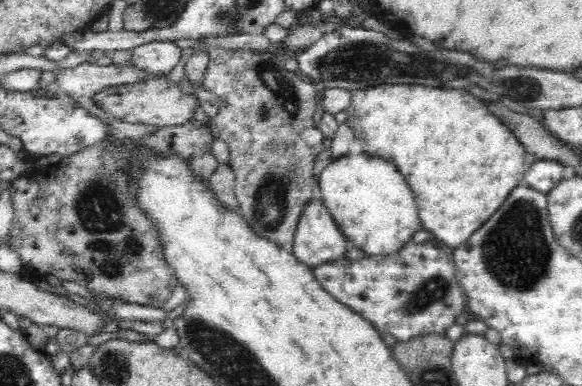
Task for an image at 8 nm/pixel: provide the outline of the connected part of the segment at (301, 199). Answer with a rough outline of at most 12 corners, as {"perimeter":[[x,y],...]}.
{"perimeter":[[211,47],[202,86],[247,223],[283,248],[313,200],[316,85]]}

